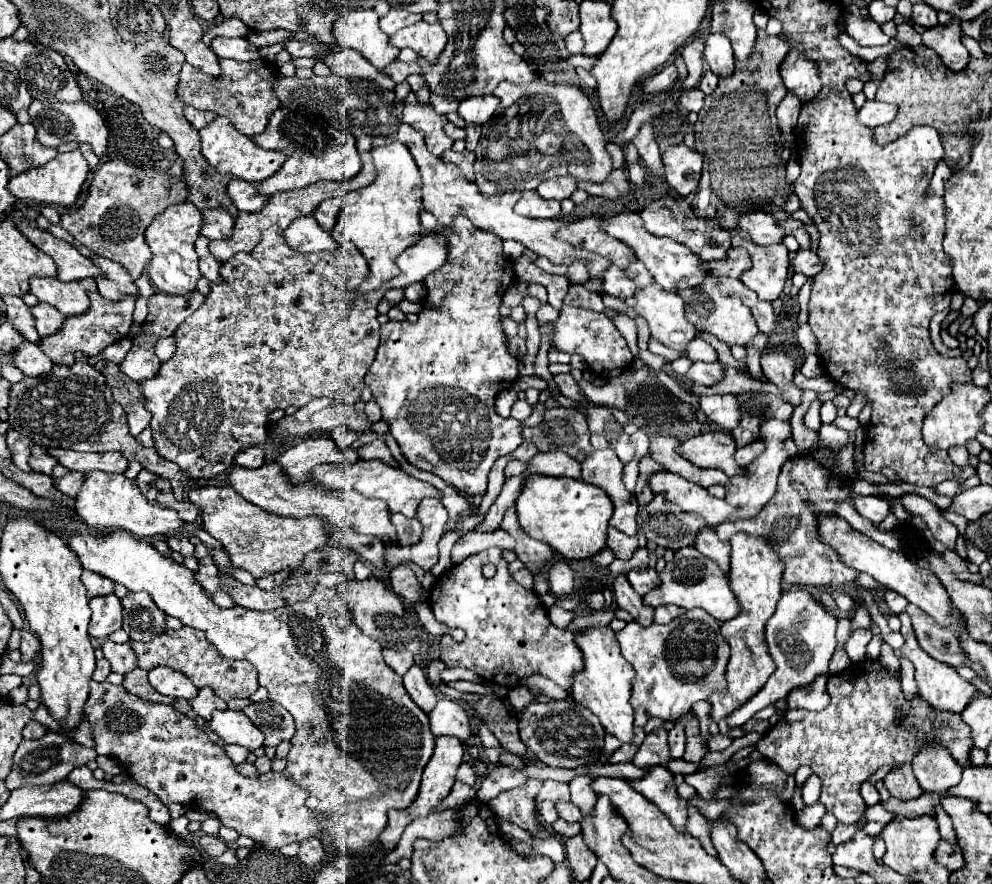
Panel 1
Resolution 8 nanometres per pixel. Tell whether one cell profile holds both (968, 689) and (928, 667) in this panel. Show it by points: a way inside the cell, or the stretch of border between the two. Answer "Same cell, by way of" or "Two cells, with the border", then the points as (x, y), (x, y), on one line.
Same cell, by way of (945, 686)

